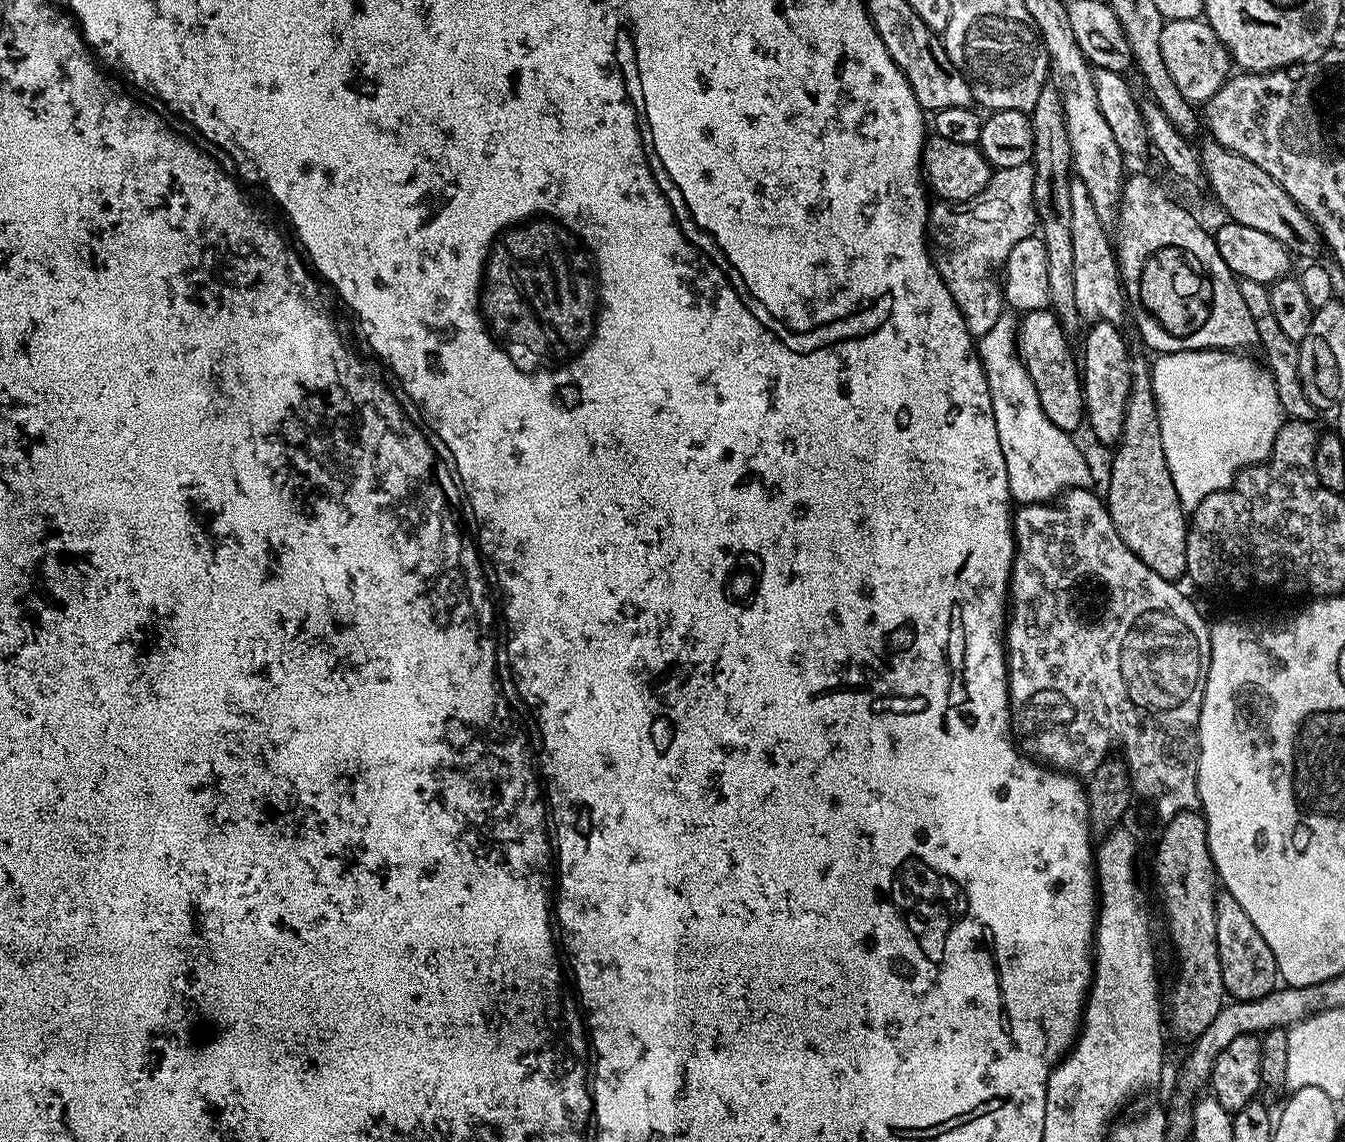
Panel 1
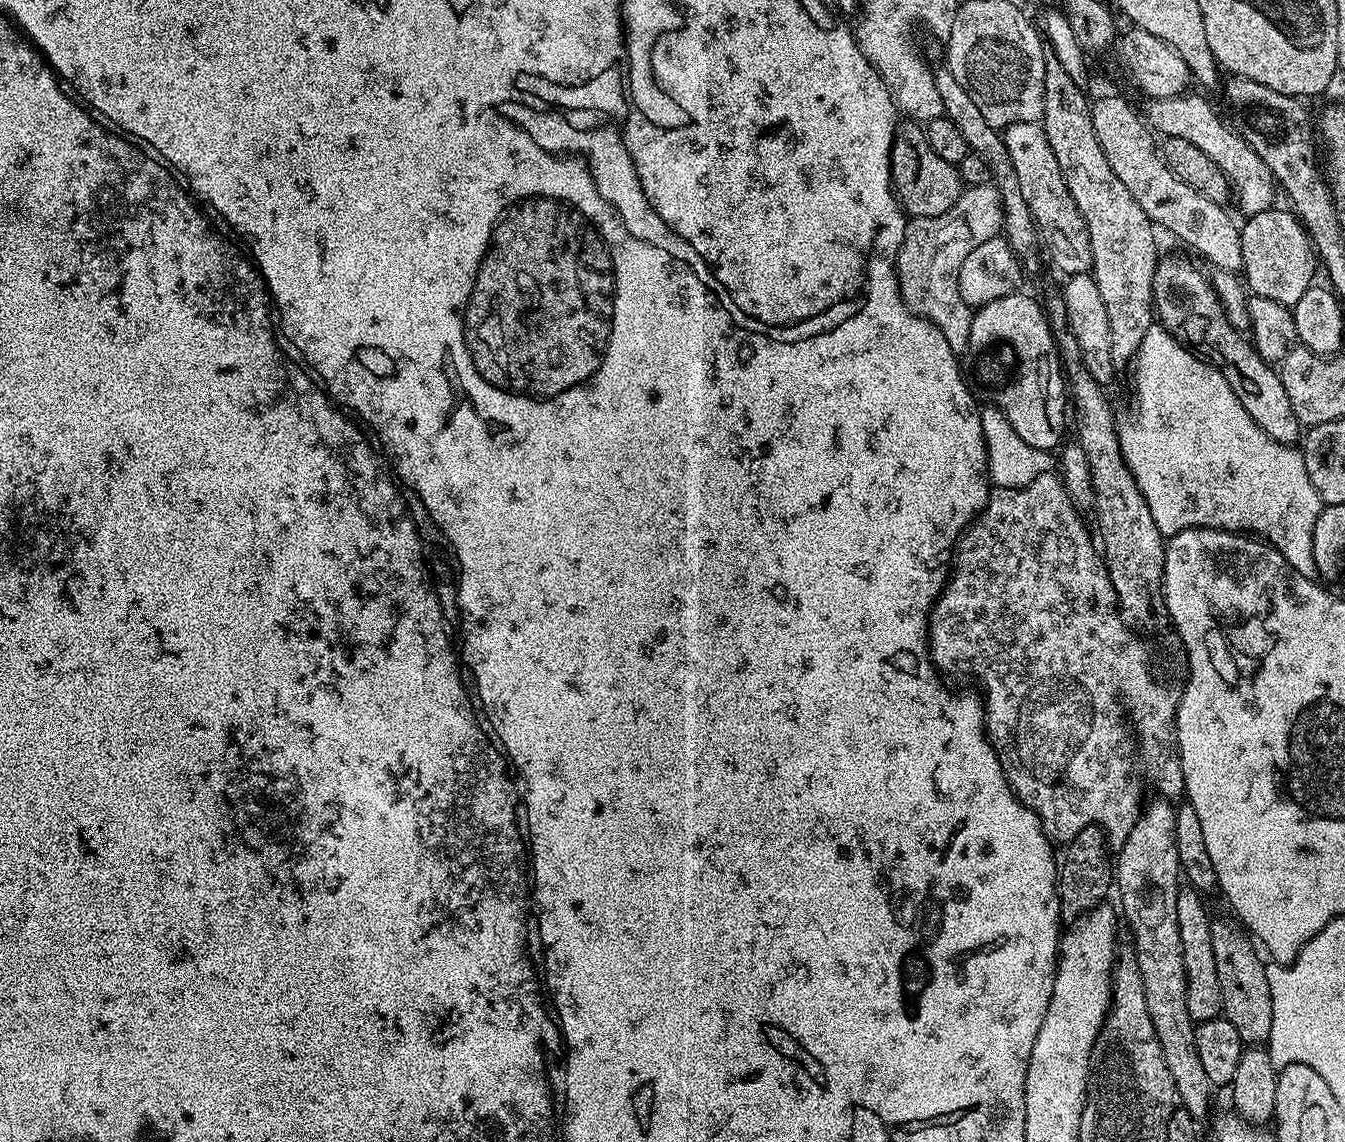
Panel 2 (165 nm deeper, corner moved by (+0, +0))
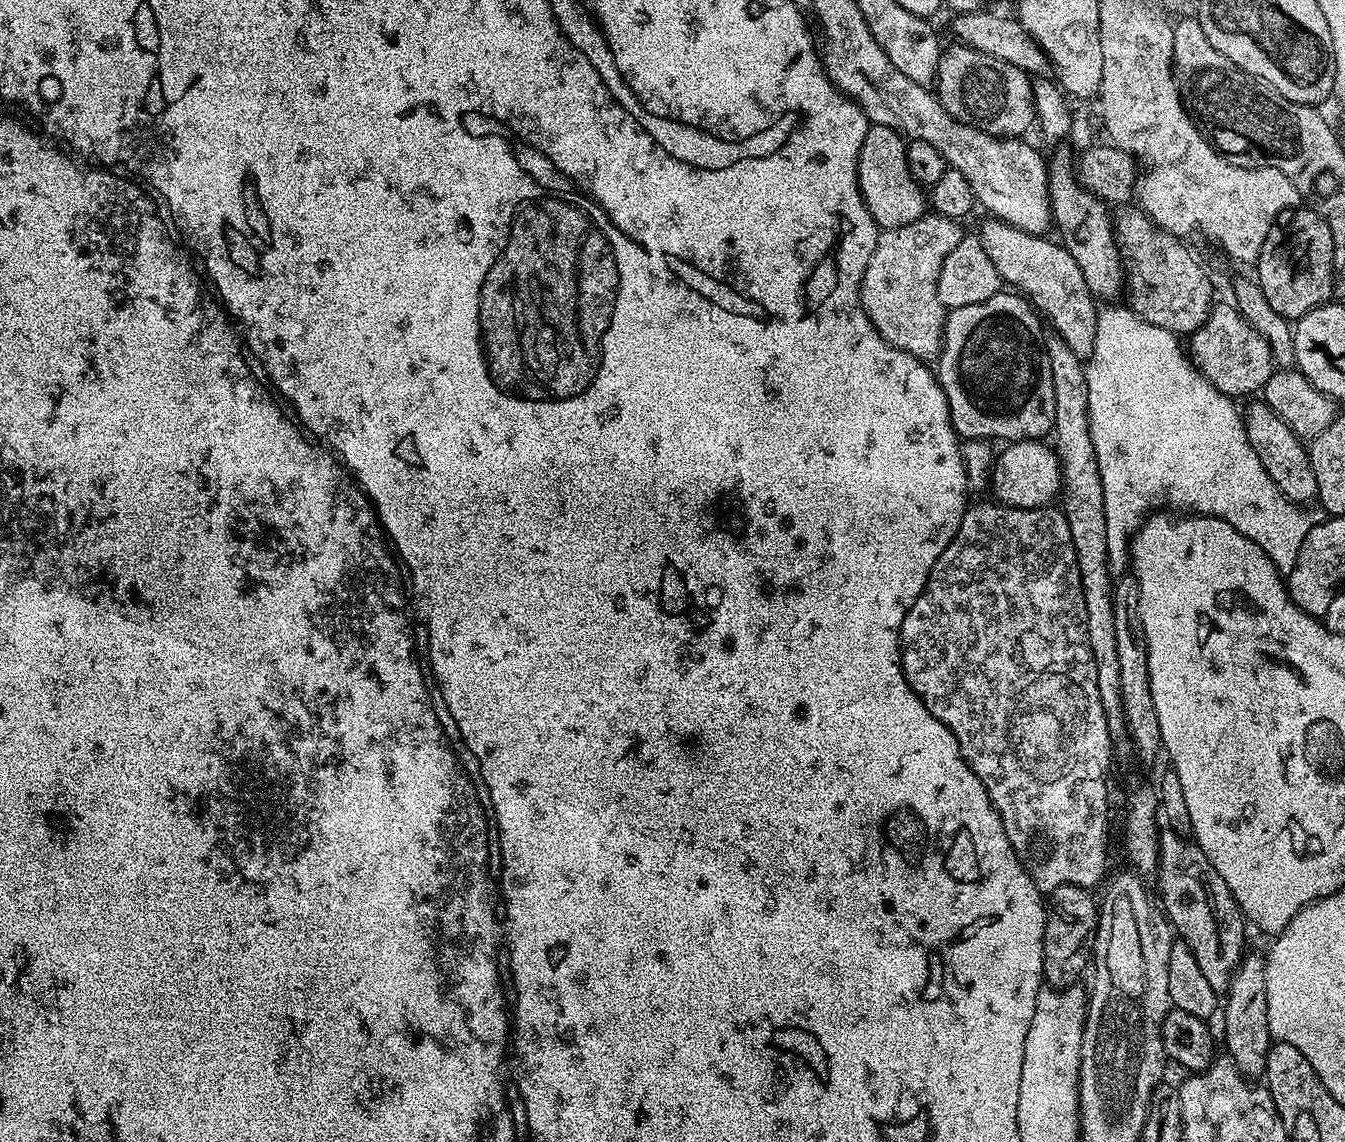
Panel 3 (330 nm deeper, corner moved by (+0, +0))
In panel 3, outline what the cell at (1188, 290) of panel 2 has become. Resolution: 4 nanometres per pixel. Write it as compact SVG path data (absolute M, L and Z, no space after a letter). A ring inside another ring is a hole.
M1265 402L1252 404L1243 413L1246 438L1250 438L1250 446L1254 446L1254 454L1258 454L1258 462L1266 466L1266 474L1274 478L1278 490L1286 494L1295 504L1307 505L1316 500L1318 482L1314 482L1314 470L1310 466L1310 458L1305 441L1300 438Z

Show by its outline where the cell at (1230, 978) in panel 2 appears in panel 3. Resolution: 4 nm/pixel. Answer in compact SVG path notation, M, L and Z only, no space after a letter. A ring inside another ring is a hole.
M1164 830L1160 833L1160 866L1154 879L1160 887L1159 903L1175 935L1194 950L1206 982L1217 994L1227 993L1232 974L1246 955L1246 921L1226 882L1222 882L1222 874L1210 866L1206 854L1187 835Z

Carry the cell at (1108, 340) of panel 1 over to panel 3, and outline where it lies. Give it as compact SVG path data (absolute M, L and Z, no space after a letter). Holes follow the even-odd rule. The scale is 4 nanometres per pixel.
M988 218L978 229L978 235L986 254L990 254L990 262L994 262L1001 281L1023 293L1041 317L1049 316L1052 319L1051 331L1060 336L1076 356L1091 356L1098 304L1092 291L1086 286L1086 278L1082 278L1082 270L1078 270L1078 262L1074 262L1070 250L1066 250L1055 239L1052 241L1044 236L1031 236L1010 226L1005 220L995 218Z

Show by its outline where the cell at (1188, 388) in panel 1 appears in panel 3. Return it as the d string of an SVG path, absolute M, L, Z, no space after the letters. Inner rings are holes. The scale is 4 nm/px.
M1104 306L1097 311L1094 350L1084 364L1086 390L1088 391L1090 438L1094 442L1098 474L1102 478L1102 502L1106 514L1106 554L1108 555L1108 569L1113 581L1118 581L1126 575L1126 569L1130 564L1132 537L1139 532L1144 521L1157 510L1176 510L1172 508L1184 508L1180 510L1188 514L1217 516L1219 520L1224 520L1230 526L1234 526L1234 530L1238 530L1238 534L1250 538L1250 542L1259 546L1268 555L1270 562L1274 562L1281 577L1286 578L1290 574L1290 570L1294 570L1294 566L1298 562L1298 554L1302 550L1302 542L1309 530L1312 529L1314 517L1307 512L1309 509L1286 498L1286 494L1282 494L1282 490L1278 490L1274 478L1270 478L1270 474L1266 474L1266 466L1262 466L1262 462L1258 462L1258 454L1254 454L1254 446L1250 446L1250 438L1246 438L1241 409L1236 409L1237 401L1233 397L1222 394L1204 377L1204 373L1199 372L1192 365L1185 345L1183 343L1180 345L1181 337L1170 330L1162 330L1162 326L1154 326L1150 322L1146 322L1142 317L1137 316L1131 307L1116 307L1120 306Z

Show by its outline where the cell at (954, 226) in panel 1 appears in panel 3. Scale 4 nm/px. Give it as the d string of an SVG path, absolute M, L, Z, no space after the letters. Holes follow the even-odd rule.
M925 214L922 219L910 222L906 226L881 231L878 242L874 246L874 254L870 254L866 274L862 278L860 301L870 322L878 330L878 334L882 334L882 338L898 350L906 350L925 362L935 361L939 357L940 347L944 344L946 310L936 296L936 287L946 254L950 254L950 250L958 246L962 235L960 227L957 221L945 216Z

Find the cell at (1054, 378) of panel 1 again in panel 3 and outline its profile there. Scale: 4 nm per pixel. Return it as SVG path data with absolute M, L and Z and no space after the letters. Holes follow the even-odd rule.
M1001 290L994 298L986 298L986 302L978 302L974 306L962 306L951 309L944 318L944 344L940 347L938 357L938 379L946 394L946 402L950 410L952 425L956 435L964 440L987 440L997 442L1015 442L1017 440L1044 440L1054 428L1054 378L1050 378L1050 362L1044 352L1044 340L1040 336L1041 317L1034 311L1031 303L1023 295L1012 290Z

